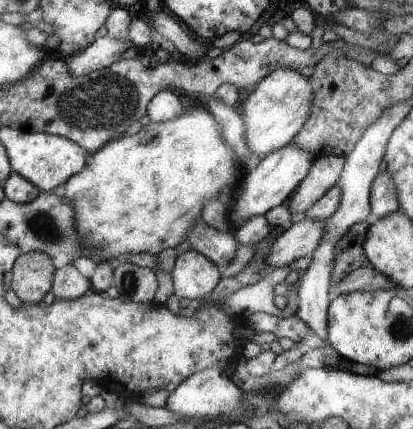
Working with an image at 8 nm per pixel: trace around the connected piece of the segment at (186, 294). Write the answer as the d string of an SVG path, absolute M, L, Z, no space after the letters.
M190 250L176 257L172 268L173 294L182 300L202 300L211 294L221 280L218 265L198 251Z

